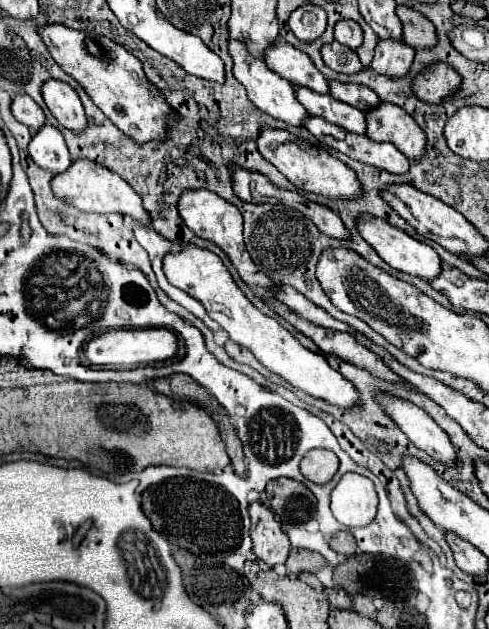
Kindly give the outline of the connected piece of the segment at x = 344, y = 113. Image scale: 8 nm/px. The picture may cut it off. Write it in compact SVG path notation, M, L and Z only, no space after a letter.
M296 87L296 99L306 107L308 113L320 115L330 123L338 123L346 131L364 135L364 113L348 103L340 103L330 95L316 95L308 87Z

